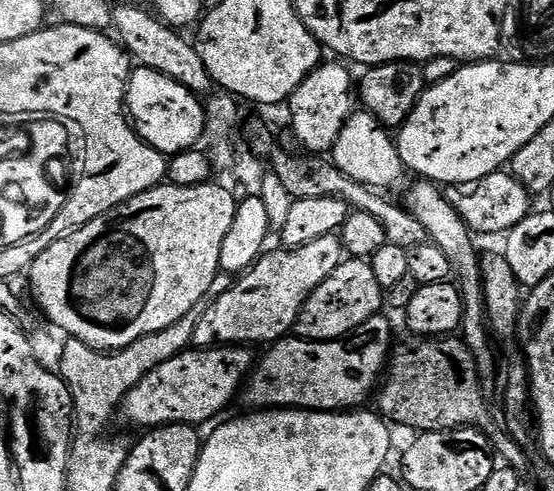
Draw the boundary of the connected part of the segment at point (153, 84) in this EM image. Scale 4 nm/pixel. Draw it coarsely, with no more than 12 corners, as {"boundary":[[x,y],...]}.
{"boundary":[[137,66],[125,106],[137,135],[167,158],[206,135],[199,96]]}

